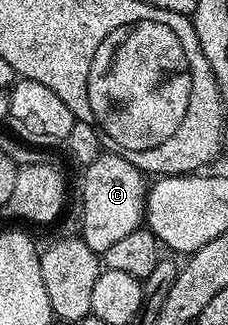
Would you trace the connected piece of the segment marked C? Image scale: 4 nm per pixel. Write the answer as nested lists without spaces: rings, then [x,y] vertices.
[[[105,152],[95,162],[84,165],[83,175],[83,230],[80,239],[98,254],[119,242],[131,230],[142,227],[145,220],[145,198],[147,180],[140,170],[127,158],[116,156],[114,152]]]

